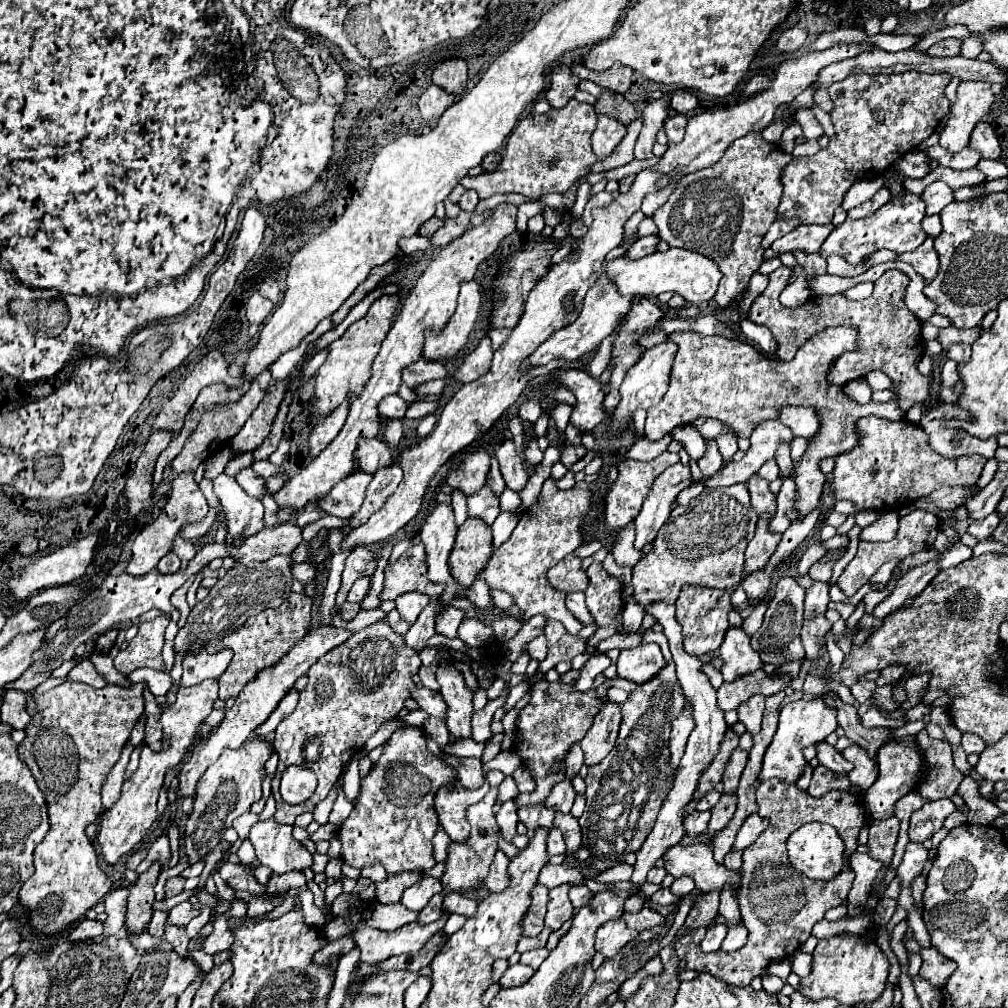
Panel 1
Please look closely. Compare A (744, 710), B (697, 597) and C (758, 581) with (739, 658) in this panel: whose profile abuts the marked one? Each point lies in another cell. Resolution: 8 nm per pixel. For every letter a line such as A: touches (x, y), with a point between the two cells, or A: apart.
A: apart
B: touches (723, 637)
C: apart

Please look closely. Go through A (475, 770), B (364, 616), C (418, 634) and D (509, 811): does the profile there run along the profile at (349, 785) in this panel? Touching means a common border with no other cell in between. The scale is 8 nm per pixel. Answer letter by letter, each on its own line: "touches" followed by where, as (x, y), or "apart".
A: apart
B: apart
C: apart
D: apart

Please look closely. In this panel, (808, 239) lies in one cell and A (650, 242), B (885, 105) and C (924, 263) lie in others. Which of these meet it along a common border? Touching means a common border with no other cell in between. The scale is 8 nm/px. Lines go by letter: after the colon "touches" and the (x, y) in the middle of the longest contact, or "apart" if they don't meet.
A: apart
B: touches (815, 224)
C: apart

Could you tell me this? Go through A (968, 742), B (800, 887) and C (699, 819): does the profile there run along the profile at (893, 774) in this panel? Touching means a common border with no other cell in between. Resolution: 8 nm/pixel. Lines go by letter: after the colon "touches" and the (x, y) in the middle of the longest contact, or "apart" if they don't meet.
A: apart
B: touches (864, 810)
C: apart

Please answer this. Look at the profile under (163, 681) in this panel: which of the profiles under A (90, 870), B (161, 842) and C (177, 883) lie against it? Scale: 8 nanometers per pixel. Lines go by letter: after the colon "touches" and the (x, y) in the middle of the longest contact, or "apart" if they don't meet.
A: touches (141, 681)
B: apart
C: apart

